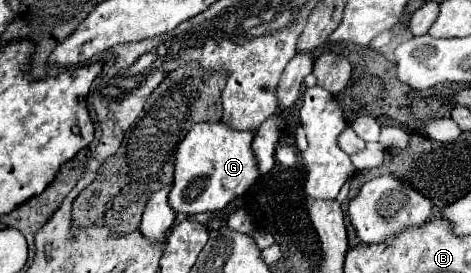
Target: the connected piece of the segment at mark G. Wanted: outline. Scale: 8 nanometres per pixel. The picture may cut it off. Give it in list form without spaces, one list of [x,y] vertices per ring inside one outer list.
[[[197,123],[183,137],[175,155],[175,181],[169,207],[175,213],[195,215],[219,211],[243,195],[259,177],[259,163],[251,149],[253,131],[233,131],[225,123]]]

